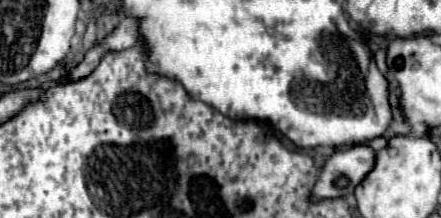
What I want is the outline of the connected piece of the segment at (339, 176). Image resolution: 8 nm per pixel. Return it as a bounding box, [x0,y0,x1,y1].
[312,144,376,200]

